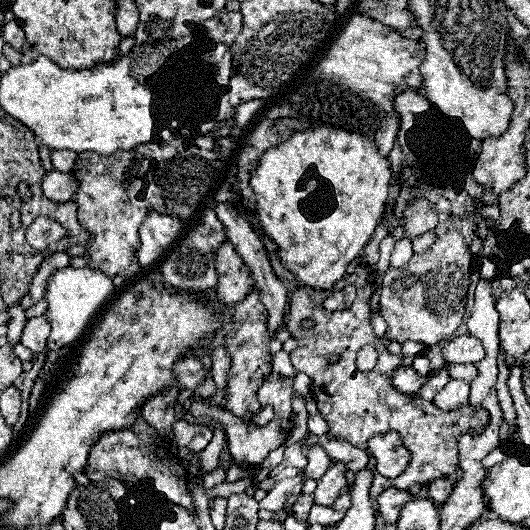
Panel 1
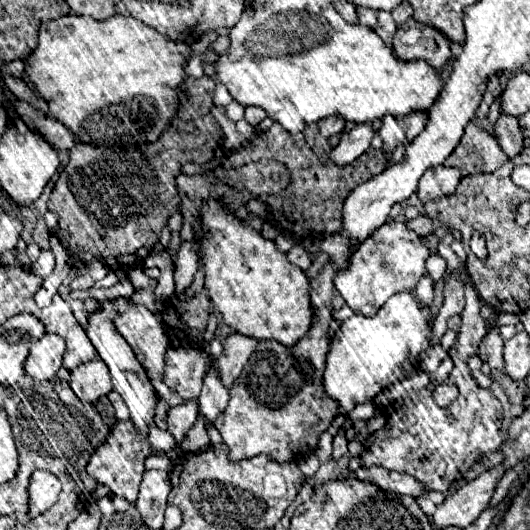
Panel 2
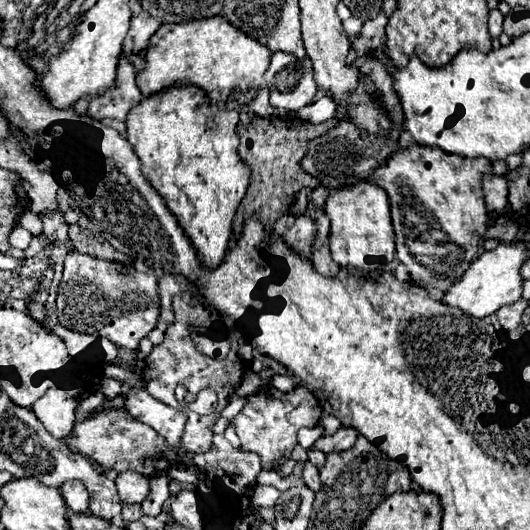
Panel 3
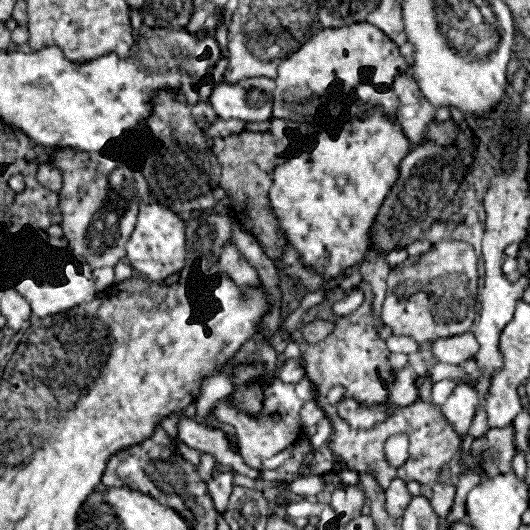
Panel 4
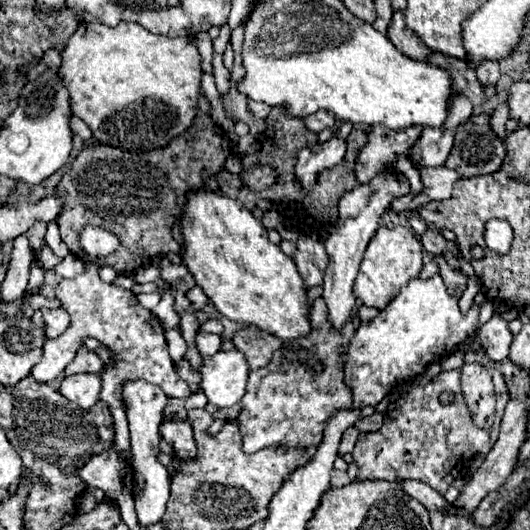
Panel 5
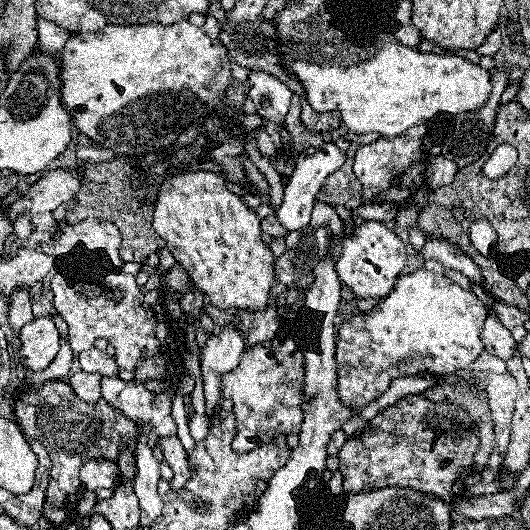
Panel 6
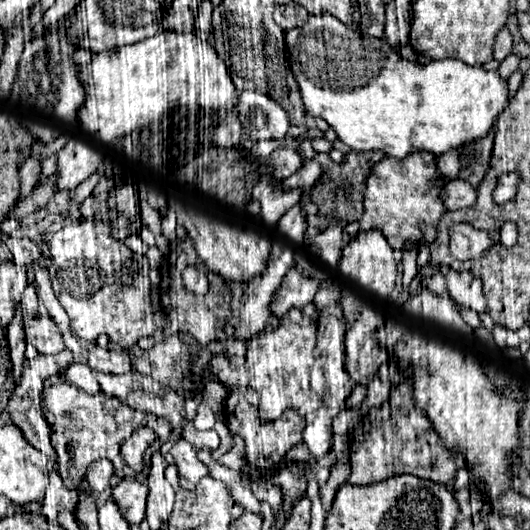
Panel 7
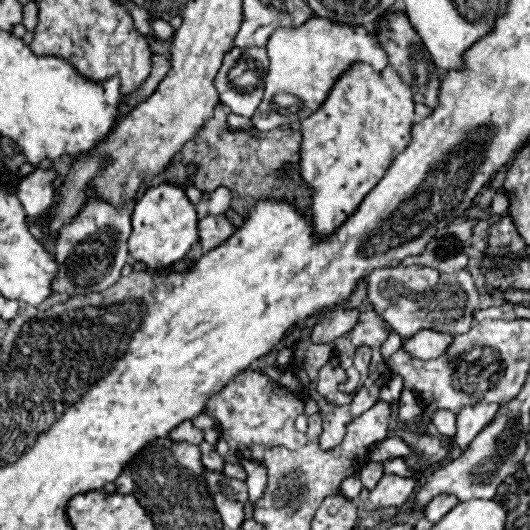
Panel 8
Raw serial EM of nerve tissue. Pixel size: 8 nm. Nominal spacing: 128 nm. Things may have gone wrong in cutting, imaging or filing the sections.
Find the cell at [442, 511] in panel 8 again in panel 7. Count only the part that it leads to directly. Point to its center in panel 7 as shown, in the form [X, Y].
[99, 471]

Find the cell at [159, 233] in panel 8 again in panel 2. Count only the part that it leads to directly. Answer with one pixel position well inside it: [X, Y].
[390, 260]

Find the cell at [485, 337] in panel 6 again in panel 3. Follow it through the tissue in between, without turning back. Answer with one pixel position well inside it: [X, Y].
[509, 316]

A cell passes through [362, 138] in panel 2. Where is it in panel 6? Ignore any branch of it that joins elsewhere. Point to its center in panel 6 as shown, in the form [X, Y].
[304, 184]

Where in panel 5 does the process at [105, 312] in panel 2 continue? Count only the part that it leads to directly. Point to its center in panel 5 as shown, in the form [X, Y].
[143, 401]

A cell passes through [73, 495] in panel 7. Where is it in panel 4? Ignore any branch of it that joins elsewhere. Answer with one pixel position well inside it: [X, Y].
[529, 334]

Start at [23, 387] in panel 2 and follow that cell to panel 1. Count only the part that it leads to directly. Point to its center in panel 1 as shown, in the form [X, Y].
[359, 405]

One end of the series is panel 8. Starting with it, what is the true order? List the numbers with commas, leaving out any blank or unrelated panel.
8, 3, 4, 1, 7, 6, 5, 2

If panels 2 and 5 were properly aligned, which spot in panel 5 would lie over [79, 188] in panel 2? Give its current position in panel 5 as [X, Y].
[82, 185]

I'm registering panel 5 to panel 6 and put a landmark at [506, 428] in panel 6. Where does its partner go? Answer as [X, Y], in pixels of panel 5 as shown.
[495, 427]

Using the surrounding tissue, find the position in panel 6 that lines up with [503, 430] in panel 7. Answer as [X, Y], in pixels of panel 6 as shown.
[501, 447]

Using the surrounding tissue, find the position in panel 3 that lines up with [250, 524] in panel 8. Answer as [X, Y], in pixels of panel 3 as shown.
[280, 528]

